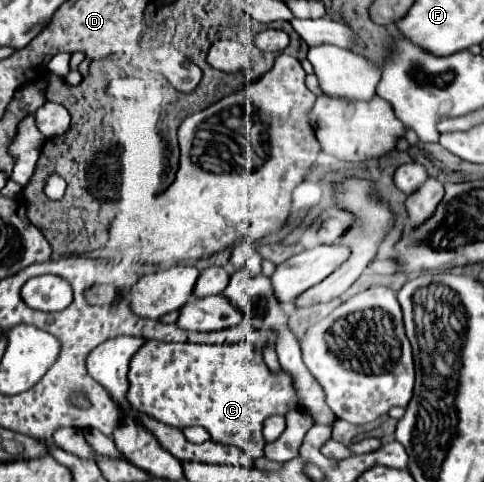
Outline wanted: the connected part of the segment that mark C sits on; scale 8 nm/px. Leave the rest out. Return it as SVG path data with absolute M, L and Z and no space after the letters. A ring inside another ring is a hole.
M146 341L146 345L132 357L128 381L130 381L128 401L136 411L176 429L200 425L210 433L214 443L236 445L252 459L264 455L266 441L262 437L262 423L272 415L286 415L288 411L300 407L290 373L284 369L276 373L270 371L262 359L262 353L254 349L252 341L242 341L232 345Z

